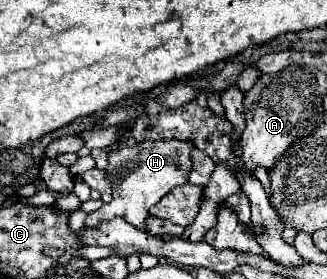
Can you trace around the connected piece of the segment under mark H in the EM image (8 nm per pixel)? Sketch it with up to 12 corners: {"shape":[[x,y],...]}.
{"shape":[[140,141],[108,153],[112,201],[86,227],[138,229],[186,183],[192,141]]}

